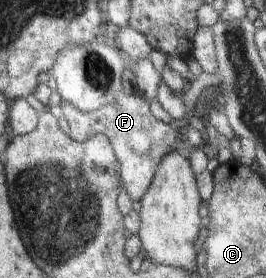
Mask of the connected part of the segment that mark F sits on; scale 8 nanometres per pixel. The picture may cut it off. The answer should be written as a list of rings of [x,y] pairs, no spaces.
[[[137,89],[134,95],[121,95],[117,101],[94,112],[83,112],[77,107],[62,101],[65,119],[68,121],[70,130],[68,134],[74,135],[78,141],[86,141],[88,137],[96,133],[104,134],[113,144],[118,163],[121,164],[121,183],[130,199],[141,201],[154,183],[155,175],[158,175],[162,161],[177,147],[182,145],[181,134],[183,131],[172,124],[156,121],[148,109],[148,102],[140,97],[141,92]]]

